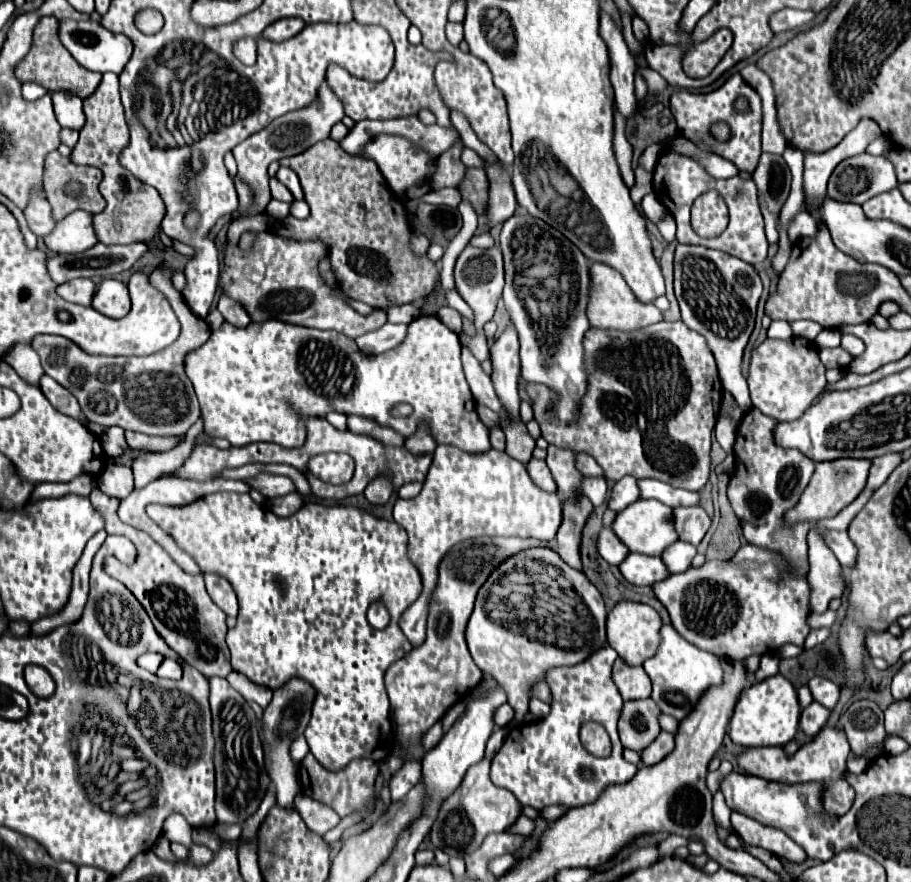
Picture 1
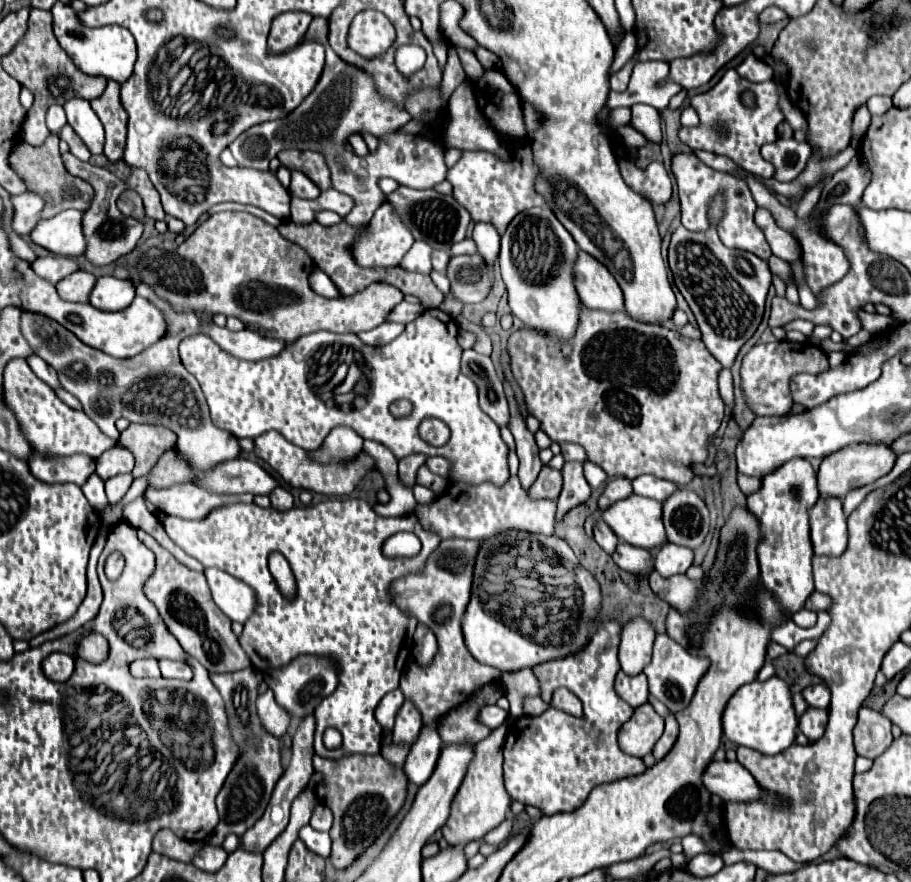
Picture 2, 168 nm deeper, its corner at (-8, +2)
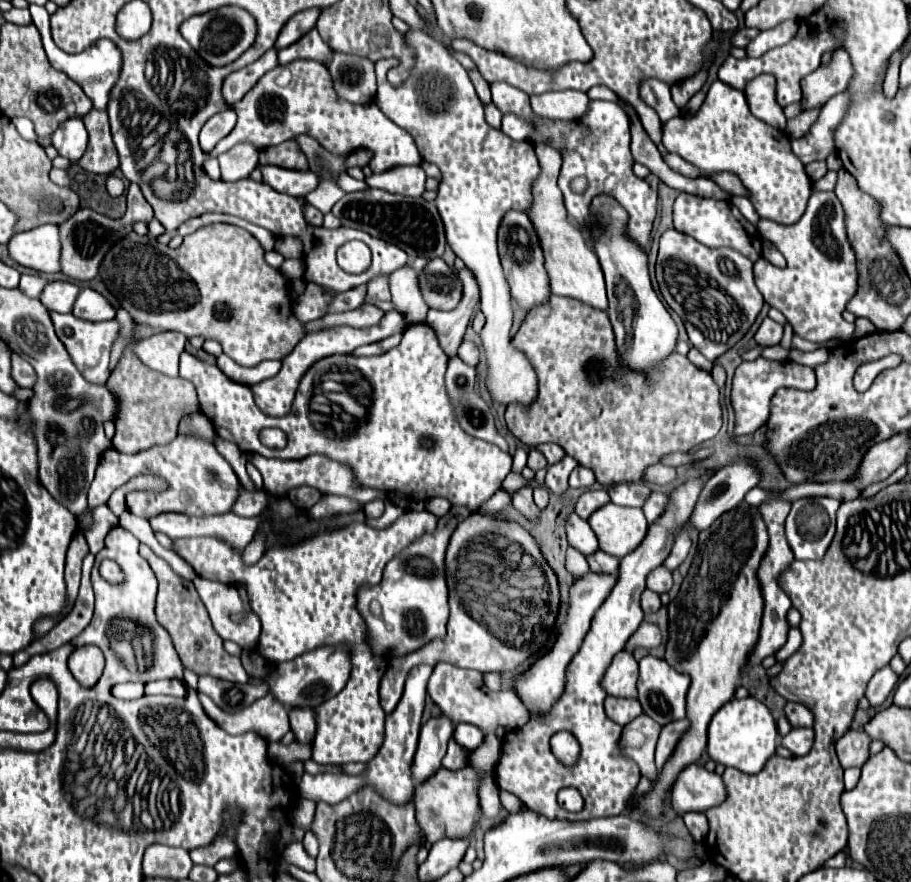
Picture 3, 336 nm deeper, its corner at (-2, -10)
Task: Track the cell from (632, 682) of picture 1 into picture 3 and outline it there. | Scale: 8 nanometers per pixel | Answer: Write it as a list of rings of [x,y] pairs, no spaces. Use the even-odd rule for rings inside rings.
[[[607,696],[605,698],[605,714],[613,722],[625,726],[625,724],[629,724],[633,718],[637,718],[641,714],[641,706],[639,706],[639,702],[635,698],[613,698],[613,696]]]

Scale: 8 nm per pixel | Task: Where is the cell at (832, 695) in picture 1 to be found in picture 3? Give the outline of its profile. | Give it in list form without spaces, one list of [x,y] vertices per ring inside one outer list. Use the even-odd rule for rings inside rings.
[[[787,702],[785,708],[783,708],[789,724],[793,728],[801,728],[801,726],[813,726],[813,714],[803,706],[803,704],[797,704],[797,702]]]

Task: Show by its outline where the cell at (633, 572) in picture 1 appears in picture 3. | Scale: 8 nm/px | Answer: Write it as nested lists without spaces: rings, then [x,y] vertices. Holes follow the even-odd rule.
[[[597,550],[593,554],[587,554],[587,564],[593,572],[601,572],[601,574],[615,574],[619,570],[619,560]]]

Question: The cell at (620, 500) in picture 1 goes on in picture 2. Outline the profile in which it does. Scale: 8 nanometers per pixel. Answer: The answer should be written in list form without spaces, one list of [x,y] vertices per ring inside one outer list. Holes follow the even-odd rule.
[[[615,478],[615,480],[607,482],[605,492],[603,492],[603,494],[601,494],[601,498],[599,498],[599,508],[601,508],[601,510],[605,510],[605,508],[609,508],[611,504],[615,504],[615,502],[619,502],[619,500],[629,498],[631,494],[633,494],[631,480],[627,480],[627,478]]]

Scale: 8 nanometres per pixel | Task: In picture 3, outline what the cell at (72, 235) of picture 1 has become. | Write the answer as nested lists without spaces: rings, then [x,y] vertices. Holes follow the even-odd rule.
[[[43,224],[39,228],[15,234],[7,244],[9,256],[31,270],[53,274],[59,272],[61,242],[55,224]]]

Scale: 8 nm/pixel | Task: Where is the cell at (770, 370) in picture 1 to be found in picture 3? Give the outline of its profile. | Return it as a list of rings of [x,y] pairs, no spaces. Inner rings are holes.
[[[757,358],[753,362],[743,362],[733,376],[733,390],[731,390],[731,404],[735,410],[735,436],[743,436],[743,434],[751,434],[755,432],[759,426],[763,426],[769,418],[769,402],[771,396],[775,394],[777,388],[801,388],[801,390],[813,390],[815,388],[815,372],[809,366],[801,366],[795,364],[791,360],[781,360],[781,362],[773,362],[773,360],[765,360],[765,358]]]

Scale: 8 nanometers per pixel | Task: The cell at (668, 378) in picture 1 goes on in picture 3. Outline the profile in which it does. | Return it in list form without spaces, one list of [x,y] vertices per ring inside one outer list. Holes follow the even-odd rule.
[[[549,296],[545,304],[531,308],[513,338],[513,346],[529,356],[539,378],[539,396],[531,406],[511,404],[507,408],[505,420],[509,432],[533,448],[545,442],[559,444],[581,466],[593,470],[597,482],[605,488],[619,482],[639,482],[643,470],[657,464],[665,454],[689,452],[691,448],[715,438],[721,428],[719,386],[709,372],[697,368],[679,352],[673,352],[663,360],[659,370],[651,376],[619,368],[607,312],[591,308],[581,300]]]

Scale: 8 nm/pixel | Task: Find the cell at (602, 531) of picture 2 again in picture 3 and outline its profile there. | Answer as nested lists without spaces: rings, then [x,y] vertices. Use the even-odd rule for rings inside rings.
[[[569,514],[565,530],[567,530],[567,542],[569,542],[569,546],[579,550],[581,554],[589,554],[589,552],[599,550],[595,532],[587,524],[587,520],[581,520],[577,514]]]

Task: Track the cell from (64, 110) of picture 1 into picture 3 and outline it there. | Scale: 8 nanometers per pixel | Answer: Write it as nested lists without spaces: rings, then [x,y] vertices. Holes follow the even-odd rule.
[[[65,120],[65,124],[61,124],[57,132],[51,134],[51,144],[57,148],[59,156],[65,156],[71,162],[81,160],[87,140],[89,136],[83,120]]]

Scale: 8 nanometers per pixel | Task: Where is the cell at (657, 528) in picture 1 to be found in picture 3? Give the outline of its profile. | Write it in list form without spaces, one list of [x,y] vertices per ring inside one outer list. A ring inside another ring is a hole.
[[[607,502],[593,512],[587,522],[599,540],[599,550],[615,558],[623,558],[633,552],[649,528],[641,508],[625,508],[613,502]]]

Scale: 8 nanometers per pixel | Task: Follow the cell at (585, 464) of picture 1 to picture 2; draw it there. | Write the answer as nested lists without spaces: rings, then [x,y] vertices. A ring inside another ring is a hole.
[[[561,444],[561,454],[567,462],[587,462],[587,452],[579,444]]]

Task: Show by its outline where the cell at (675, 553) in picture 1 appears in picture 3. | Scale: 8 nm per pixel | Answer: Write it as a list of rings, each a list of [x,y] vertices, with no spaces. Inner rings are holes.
[[[663,566],[655,568],[653,572],[649,572],[647,576],[647,588],[657,592],[657,594],[663,594],[663,592],[669,592],[673,586],[673,578],[671,578],[671,572]]]

